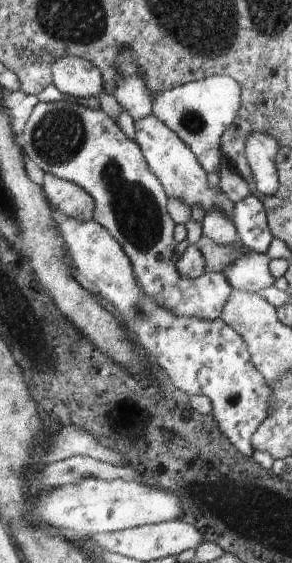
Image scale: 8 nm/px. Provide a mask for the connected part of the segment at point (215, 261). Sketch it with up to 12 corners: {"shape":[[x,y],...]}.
{"shape":[[207,236],[196,245],[205,275],[225,270],[241,256],[233,244],[221,246]]}

